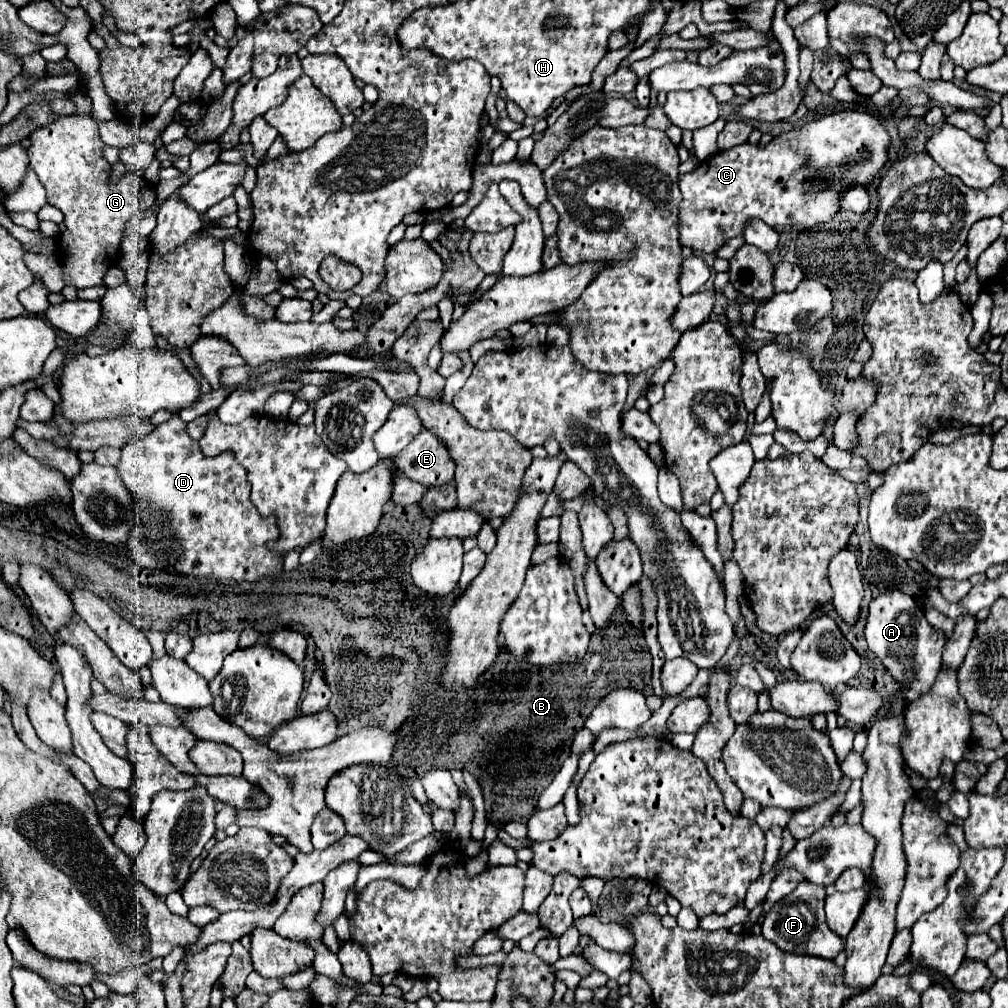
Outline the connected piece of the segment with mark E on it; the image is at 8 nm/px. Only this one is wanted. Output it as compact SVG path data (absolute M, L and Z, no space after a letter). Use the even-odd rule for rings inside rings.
M422 429L420 435L394 457L394 463L408 479L426 487L450 483L456 469L448 449L426 429Z

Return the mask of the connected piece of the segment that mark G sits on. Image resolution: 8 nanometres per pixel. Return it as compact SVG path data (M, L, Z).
M62 117L56 123L34 131L30 141L30 167L46 189L46 201L64 213L66 233L60 235L60 249L66 253L60 255L64 281L72 283L76 289L104 285L102 279L106 271L116 263L126 223L134 215L154 207L156 187L152 183L148 185L144 177L130 173L124 173L118 181L110 179L110 163L102 157L104 143L92 117Z

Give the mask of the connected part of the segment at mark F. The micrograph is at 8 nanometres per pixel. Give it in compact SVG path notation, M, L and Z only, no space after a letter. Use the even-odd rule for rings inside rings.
M800 883L794 893L790 893L786 899L782 899L764 917L762 935L786 953L812 955L812 957L822 957L822 959L836 959L836 955L844 951L846 943L840 935L830 931L830 927L824 919L824 899L826 899L826 893L824 893L822 887L818 887L814 883Z

